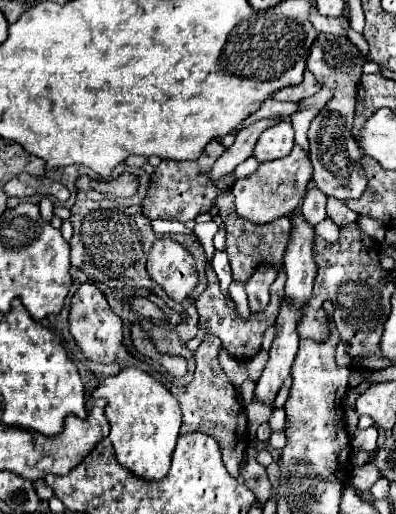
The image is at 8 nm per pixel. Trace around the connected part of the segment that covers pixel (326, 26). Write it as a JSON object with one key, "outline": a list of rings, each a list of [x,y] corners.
{"outline":[[[316,18],[314,26],[318,28],[318,32],[322,34],[334,34],[334,36],[346,36],[346,30],[350,26],[350,18]]]}

